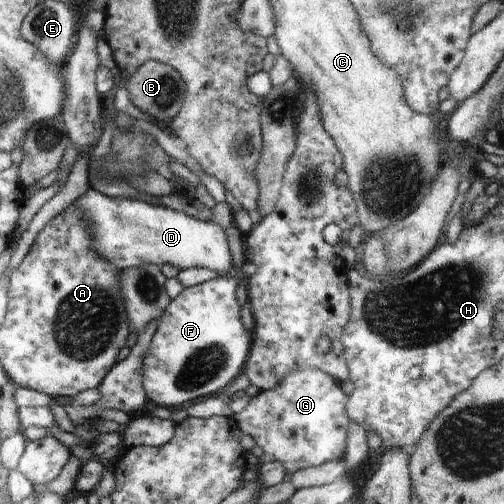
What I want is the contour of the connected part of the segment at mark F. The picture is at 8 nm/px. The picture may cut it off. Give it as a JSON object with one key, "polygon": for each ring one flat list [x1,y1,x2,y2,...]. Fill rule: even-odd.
{"polygon":[[218,276,202,284,183,287,159,318,157,329,143,360,142,384,151,405,180,408,198,401,230,384,244,370,251,344,252,331,246,330,240,319,241,306,236,301,237,276]]}

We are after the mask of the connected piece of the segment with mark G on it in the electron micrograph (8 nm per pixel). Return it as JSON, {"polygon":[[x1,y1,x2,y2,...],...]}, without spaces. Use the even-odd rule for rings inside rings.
{"polygon":[[306,367,289,372,275,389,260,391,246,408,232,414,232,419,238,423,240,431,256,441,260,464,279,460,286,472,295,473,300,469,320,466,345,454,347,426,350,422,346,409,348,397,342,391,341,383,323,372]]}

